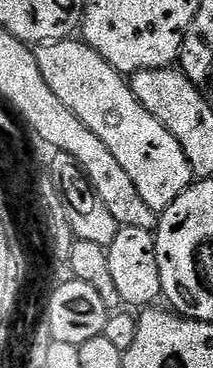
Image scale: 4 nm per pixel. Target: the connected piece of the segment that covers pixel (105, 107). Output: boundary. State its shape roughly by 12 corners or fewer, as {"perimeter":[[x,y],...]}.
{"perimeter":[[84,40],[42,43],[47,87],[164,213],[195,180],[179,139]]}

